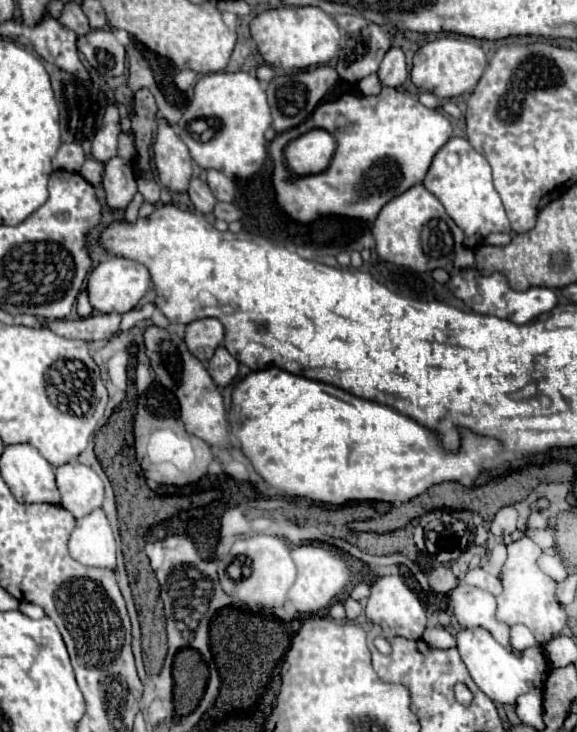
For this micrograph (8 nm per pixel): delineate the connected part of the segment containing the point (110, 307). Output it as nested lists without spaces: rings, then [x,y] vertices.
[[[109,256],[91,272],[89,282],[87,282],[87,292],[95,310],[105,312],[105,314],[109,312],[125,314],[135,308],[135,304],[151,290],[151,286],[153,286],[151,274],[143,264],[129,258],[121,258],[121,256]]]

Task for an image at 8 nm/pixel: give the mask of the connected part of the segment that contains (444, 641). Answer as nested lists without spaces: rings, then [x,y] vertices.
[[[443,626],[427,628],[427,630],[423,632],[423,640],[425,640],[431,648],[453,648],[453,646],[455,646],[455,638],[453,638]]]

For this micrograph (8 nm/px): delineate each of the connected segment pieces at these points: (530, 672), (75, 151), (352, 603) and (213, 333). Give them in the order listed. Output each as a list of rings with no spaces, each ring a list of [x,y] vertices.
[[[461,628],[457,632],[457,650],[461,654],[461,660],[467,664],[467,670],[473,678],[473,682],[497,704],[511,704],[515,698],[523,692],[527,692],[527,682],[533,682],[535,686],[543,686],[547,680],[547,660],[541,652],[541,646],[533,646],[521,652],[521,656],[515,656],[513,652],[505,650],[497,644],[497,640],[485,630],[485,628]]]
[[[73,142],[73,144],[61,144],[55,158],[53,158],[53,168],[55,170],[69,170],[69,172],[79,172],[85,162],[85,152],[83,148]]]
[[[347,598],[345,600],[345,610],[347,610],[347,618],[349,620],[355,620],[357,616],[361,616],[363,614],[363,604],[361,602],[357,602],[357,600],[353,600],[353,598]]]
[[[203,318],[187,324],[185,332],[185,344],[189,352],[199,358],[201,362],[207,362],[215,350],[225,340],[225,328],[217,318]]]

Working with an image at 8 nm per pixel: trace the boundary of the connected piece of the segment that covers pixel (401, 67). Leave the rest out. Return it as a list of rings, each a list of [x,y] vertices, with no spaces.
[[[391,48],[385,54],[377,74],[379,74],[379,80],[381,80],[383,86],[395,86],[395,88],[401,86],[407,80],[407,74],[409,74],[403,50],[401,48]]]

